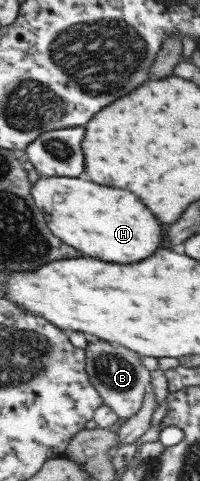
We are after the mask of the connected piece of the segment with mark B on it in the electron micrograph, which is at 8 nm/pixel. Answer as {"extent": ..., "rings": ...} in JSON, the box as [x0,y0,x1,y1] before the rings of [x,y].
{"extent":[85,338,152,420],"rings":[[[96,338],[88,339],[85,350],[88,352],[87,374],[104,398],[104,404],[110,406],[123,420],[136,416],[144,405],[147,390],[152,388],[152,372],[141,364],[142,356],[122,345]]]}

